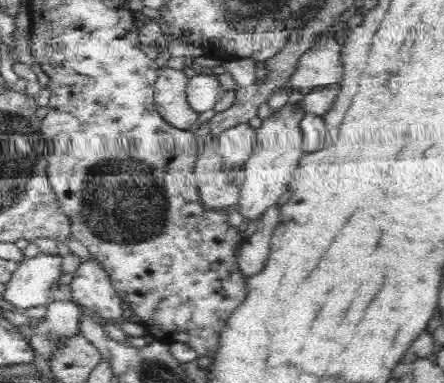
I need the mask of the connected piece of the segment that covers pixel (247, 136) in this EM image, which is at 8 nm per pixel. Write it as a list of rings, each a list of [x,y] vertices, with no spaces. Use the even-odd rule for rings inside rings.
[[[249,123],[235,125],[235,127],[223,131],[218,136],[219,156],[223,159],[222,167],[225,171],[239,169],[247,162],[247,159],[253,154],[254,140],[256,139],[256,129]]]

